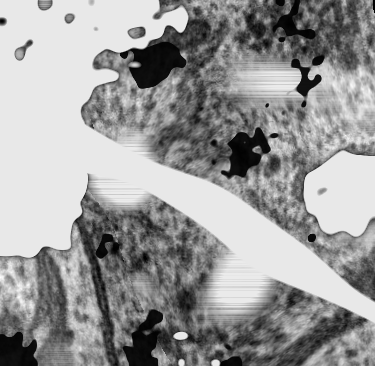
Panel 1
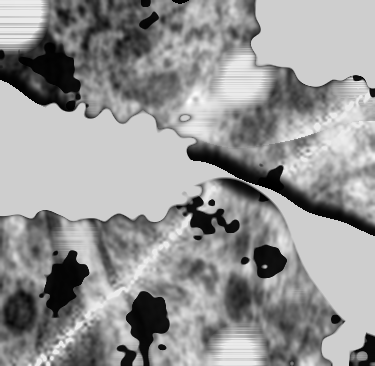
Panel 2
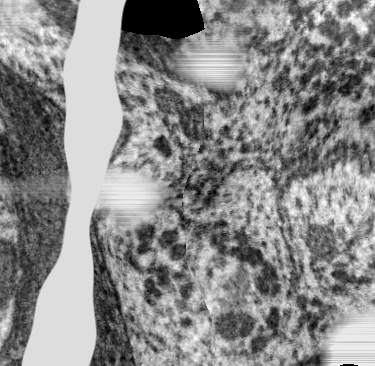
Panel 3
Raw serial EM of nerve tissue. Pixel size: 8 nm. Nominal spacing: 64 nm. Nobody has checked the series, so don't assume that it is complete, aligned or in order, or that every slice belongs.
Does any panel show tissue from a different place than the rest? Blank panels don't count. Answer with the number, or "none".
none

